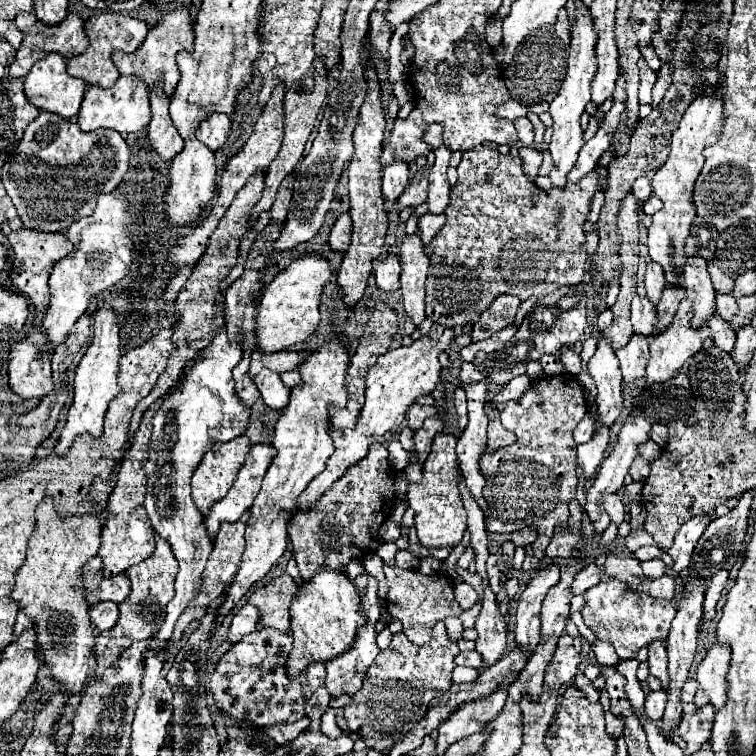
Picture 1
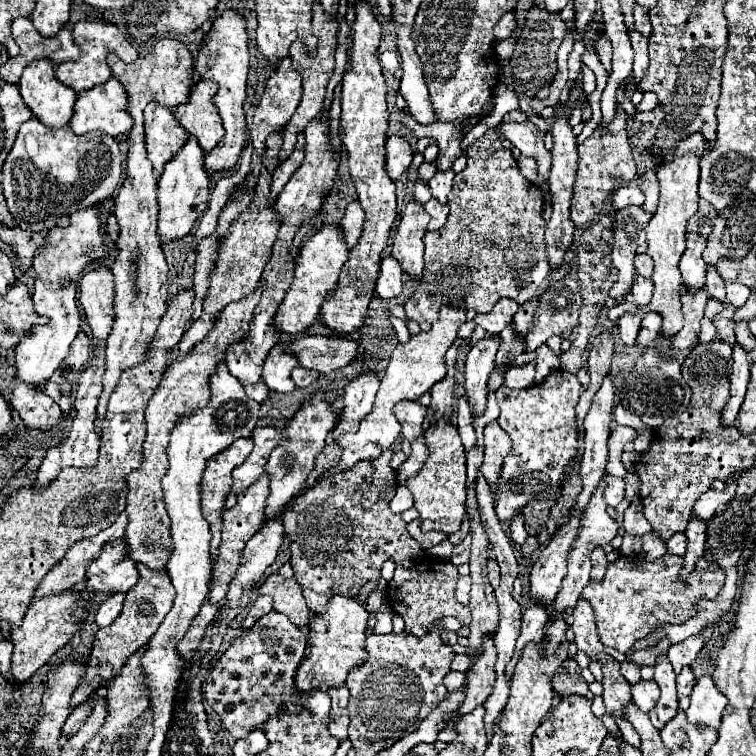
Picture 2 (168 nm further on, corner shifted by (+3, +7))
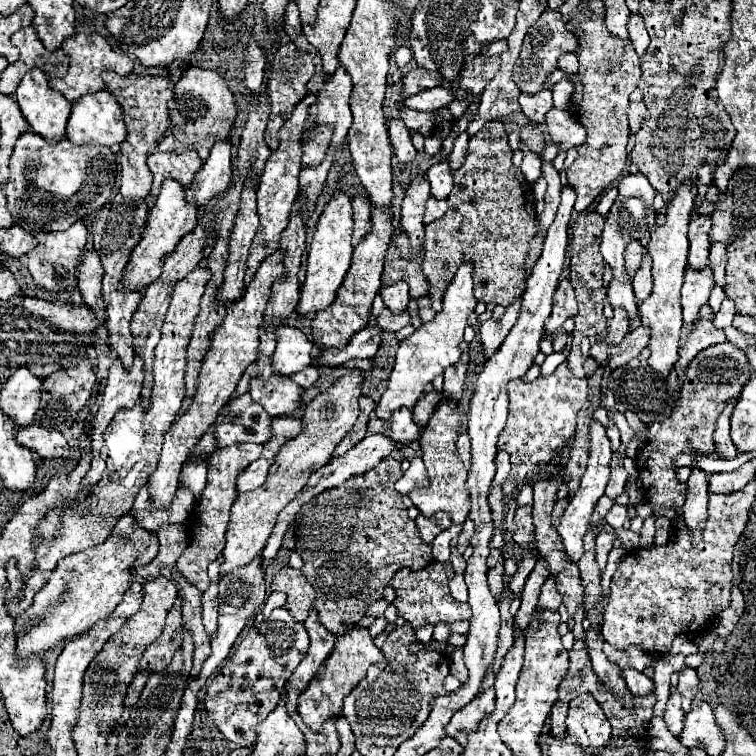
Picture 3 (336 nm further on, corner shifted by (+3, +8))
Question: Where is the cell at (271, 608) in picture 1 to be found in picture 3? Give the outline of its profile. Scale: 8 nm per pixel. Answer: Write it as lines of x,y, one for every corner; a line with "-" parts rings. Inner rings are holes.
282,566
272,580
272,590
284,592
288,596
286,610
292,614
294,620
304,622
308,618
314,602
314,588
306,582
306,576
300,570

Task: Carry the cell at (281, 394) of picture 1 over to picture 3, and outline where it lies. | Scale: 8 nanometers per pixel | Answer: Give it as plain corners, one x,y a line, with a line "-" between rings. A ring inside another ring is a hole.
280,326
276,330
276,352
272,358
272,368
282,376
292,376
310,364
312,348
314,344
302,330

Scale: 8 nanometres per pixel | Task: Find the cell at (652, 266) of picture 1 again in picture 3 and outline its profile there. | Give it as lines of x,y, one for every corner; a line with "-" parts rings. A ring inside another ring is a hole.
632,240
624,252
624,266
626,266
628,276
634,276
634,272
640,268
640,264
642,264
642,246
638,240

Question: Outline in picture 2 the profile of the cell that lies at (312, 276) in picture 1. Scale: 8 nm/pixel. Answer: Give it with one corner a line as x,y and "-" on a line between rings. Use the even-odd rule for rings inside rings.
328,225
322,231
314,233
300,249
298,259
294,263
294,277
292,277
292,285
286,291
276,317
274,317
274,327
280,333
288,333
288,335
298,335
304,333
314,319
320,313
322,301
326,299
326,295
334,289
334,285
338,283
338,275
342,265
346,263
348,257
348,247
342,239
342,231
338,225

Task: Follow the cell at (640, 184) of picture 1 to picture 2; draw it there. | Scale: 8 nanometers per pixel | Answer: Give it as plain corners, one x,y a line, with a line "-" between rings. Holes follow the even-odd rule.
618,107
614,121
608,127
598,127
594,135
578,147
578,171
574,183
574,203
572,203
572,221
574,223
592,223
608,195
618,187
632,183
638,177
636,163
630,153
628,133
626,133
626,113

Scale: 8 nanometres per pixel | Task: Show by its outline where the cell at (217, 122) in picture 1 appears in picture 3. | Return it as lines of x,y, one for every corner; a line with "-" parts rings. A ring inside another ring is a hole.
188,68
182,78
172,86
174,102
170,106
170,130
158,142
158,150
162,152
182,152
196,150
202,160
208,158
210,148
218,140
226,140
230,136
234,118
238,114
234,96
224,82
224,78
214,70

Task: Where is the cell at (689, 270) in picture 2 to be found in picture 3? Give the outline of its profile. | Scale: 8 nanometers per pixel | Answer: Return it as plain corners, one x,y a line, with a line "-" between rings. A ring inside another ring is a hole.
698,216
696,220
690,222
688,230
688,240
690,240
690,252
688,252
688,266
698,270
708,264
708,250
710,250
710,216

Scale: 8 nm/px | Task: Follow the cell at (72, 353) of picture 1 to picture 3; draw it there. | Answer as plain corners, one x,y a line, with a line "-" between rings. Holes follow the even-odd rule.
84,360
78,368
68,368
68,370
54,372
52,376
46,378
46,382
42,386
40,408
36,412
36,422
42,424
42,426
48,426
48,428
58,428
58,432
68,434
70,428
78,422
78,412
84,406
88,406
94,384
96,384
96,376
94,376
88,360

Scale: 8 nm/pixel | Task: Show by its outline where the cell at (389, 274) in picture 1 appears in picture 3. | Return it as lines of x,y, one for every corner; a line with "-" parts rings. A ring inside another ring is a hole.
396,282
390,288
382,288
380,296
382,296
386,308
390,312
394,312
394,314
406,312
408,302
410,302
410,292
408,292
408,284
406,282

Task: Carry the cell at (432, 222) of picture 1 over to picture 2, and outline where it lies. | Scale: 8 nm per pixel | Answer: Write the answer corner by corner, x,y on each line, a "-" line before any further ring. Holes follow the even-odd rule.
430,199
426,205
424,205
426,213
432,217
430,223
428,223
428,231
434,231
434,229
440,229
444,223
446,223
446,217
448,217
448,205
440,205
436,199

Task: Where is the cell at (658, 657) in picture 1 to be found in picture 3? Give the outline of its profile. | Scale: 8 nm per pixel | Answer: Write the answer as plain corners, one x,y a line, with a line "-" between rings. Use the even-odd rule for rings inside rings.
674,692
668,702
666,702
666,712
664,712
664,722
668,726
668,730
678,738
682,734
684,728
684,712
680,708
680,694

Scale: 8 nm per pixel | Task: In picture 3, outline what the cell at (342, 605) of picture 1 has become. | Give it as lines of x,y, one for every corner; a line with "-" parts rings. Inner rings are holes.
350,628
346,634
336,636
336,644
334,650
330,654
330,658
326,660
326,668
324,674
320,674
298,698
298,714
300,718
306,722
306,726
312,732
322,732
322,724
326,720
334,720
338,716
342,716
342,704
344,698
354,690
354,686
366,676
368,668
376,662
382,660
382,650
376,648
374,640
370,638
366,628

